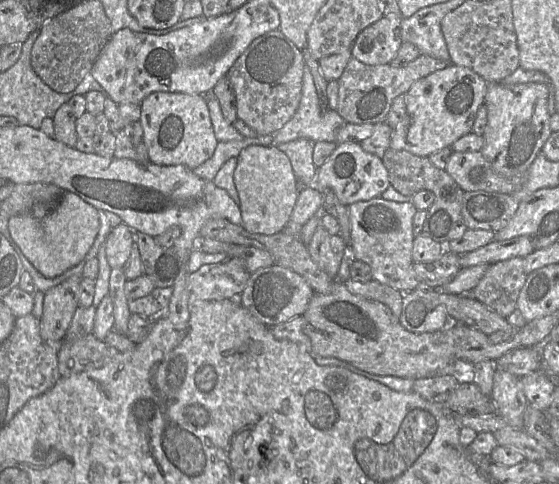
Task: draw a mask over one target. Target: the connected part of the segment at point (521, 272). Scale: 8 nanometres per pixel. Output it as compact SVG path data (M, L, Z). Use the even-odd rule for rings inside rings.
M524 258L493 263L469 295L507 318L516 310L517 299L527 275Z

